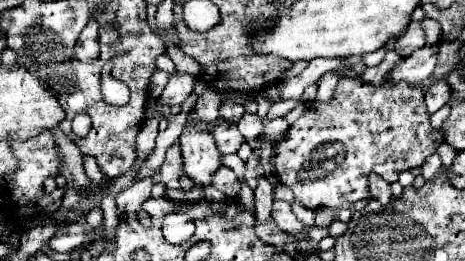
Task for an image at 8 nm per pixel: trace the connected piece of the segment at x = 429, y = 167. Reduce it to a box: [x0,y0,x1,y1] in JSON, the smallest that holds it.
[420,153,442,179]

